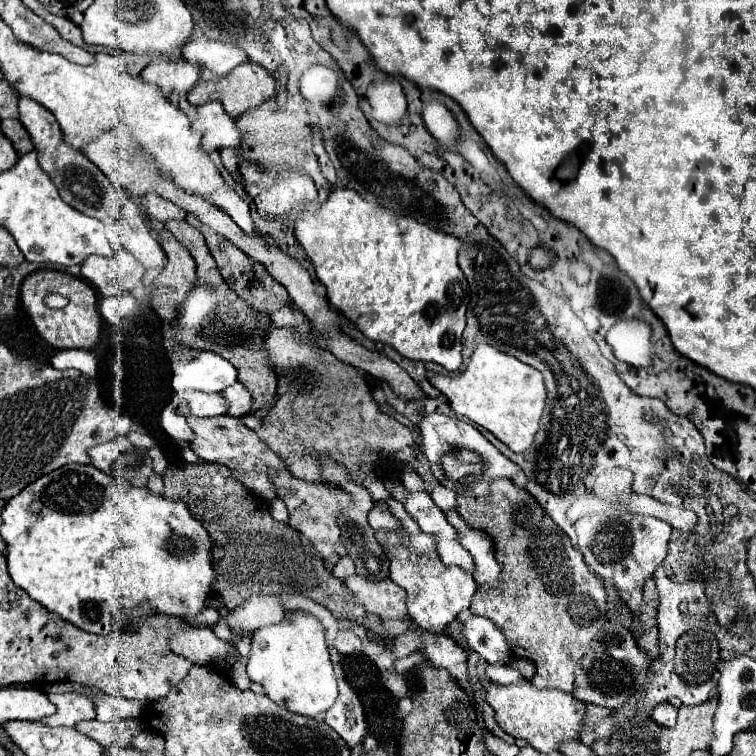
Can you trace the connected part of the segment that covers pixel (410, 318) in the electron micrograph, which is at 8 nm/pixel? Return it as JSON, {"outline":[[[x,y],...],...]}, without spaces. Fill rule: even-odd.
{"outline":[[[350,188],[334,190],[316,214],[302,212],[296,220],[294,234],[314,264],[318,280],[326,286],[330,304],[354,322],[366,338],[390,344],[410,360],[436,362],[446,370],[460,368],[460,340],[470,300],[468,282],[462,278],[462,270],[456,260],[460,248],[458,238],[436,232],[426,224],[418,224],[410,216],[392,214],[380,204],[370,204]]]}

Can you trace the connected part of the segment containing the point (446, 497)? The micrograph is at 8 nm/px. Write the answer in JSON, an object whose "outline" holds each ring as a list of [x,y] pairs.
{"outline":[[[436,484],[436,486],[432,488],[430,496],[432,496],[432,500],[436,502],[436,506],[438,506],[440,510],[444,510],[444,512],[456,508],[456,494],[454,494],[452,490],[444,488],[442,484]]]}

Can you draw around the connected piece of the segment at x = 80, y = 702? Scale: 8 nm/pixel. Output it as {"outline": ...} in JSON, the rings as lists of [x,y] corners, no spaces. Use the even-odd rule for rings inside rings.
{"outline":[[[68,692],[68,694],[48,694],[48,698],[56,704],[56,714],[42,718],[46,726],[74,726],[80,720],[92,720],[96,718],[94,704],[78,694],[78,692]]]}

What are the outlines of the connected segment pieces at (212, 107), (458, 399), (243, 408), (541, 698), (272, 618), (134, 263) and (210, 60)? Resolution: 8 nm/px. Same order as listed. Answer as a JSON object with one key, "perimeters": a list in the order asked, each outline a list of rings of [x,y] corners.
{"perimeters":[[[[208,102],[198,106],[198,118],[192,128],[202,130],[202,148],[206,152],[220,148],[236,148],[242,142],[236,120],[226,114],[224,106],[218,102]]],[[[480,344],[470,356],[470,364],[464,372],[456,376],[432,372],[428,380],[448,398],[458,416],[466,416],[474,424],[486,428],[510,450],[524,452],[534,442],[534,434],[538,432],[546,404],[546,386],[536,368],[496,350],[490,344]]],[[[236,382],[230,388],[226,388],[226,392],[222,392],[222,394],[230,402],[230,408],[228,408],[228,414],[230,416],[242,418],[242,416],[250,414],[252,404],[254,404],[254,398],[252,398],[252,394],[248,392],[248,388],[244,384]]],[[[488,664],[486,676],[491,684],[484,690],[484,700],[494,708],[500,728],[512,738],[522,738],[540,752],[552,752],[558,748],[558,744],[580,736],[586,706],[572,694],[550,688],[540,690],[507,664]]],[[[274,594],[252,596],[250,600],[242,602],[236,610],[228,612],[228,618],[222,620],[222,626],[226,626],[226,622],[228,622],[232,632],[252,634],[258,628],[282,622],[284,614],[286,614],[286,608],[282,606],[278,596],[274,596]]],[[[116,250],[112,256],[88,256],[82,262],[82,272],[80,276],[90,282],[102,296],[116,296],[118,292],[130,292],[136,286],[140,286],[142,282],[142,274],[144,274],[144,266],[138,264],[138,260],[134,260],[134,256],[128,250]]],[[[196,38],[184,44],[182,56],[188,62],[200,64],[202,68],[212,70],[218,76],[226,76],[232,68],[236,68],[242,62],[248,62],[246,52],[242,52],[240,46],[210,38]]]]}

